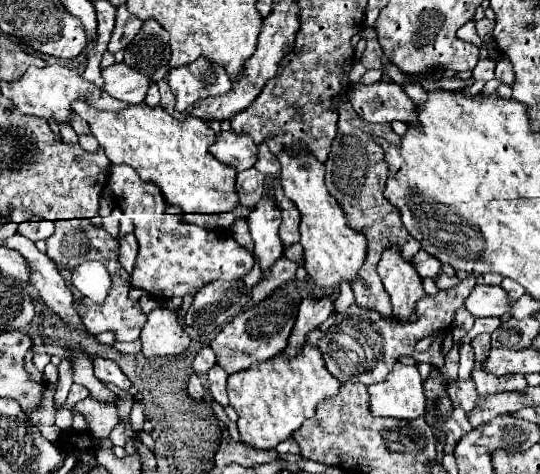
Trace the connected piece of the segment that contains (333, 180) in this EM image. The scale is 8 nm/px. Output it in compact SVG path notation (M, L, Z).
M343 102L339 106L339 134L333 140L333 148L329 152L329 158L325 162L325 184L333 198L337 198L339 206L347 214L347 222L353 230L359 230L367 238L367 258L363 266L359 268L359 278L351 282L351 288L355 292L355 302L365 310L377 310L381 316L391 316L391 302L387 298L387 292L383 290L381 278L377 274L377 262L383 254L383 250L391 244L399 246L401 255L405 260L411 261L413 256L421 249L420 242L411 238L411 234L405 230L401 222L399 210L389 204L389 200L383 196L385 180L387 180L387 164L383 162L383 150L375 146L373 136L383 136L385 140L399 140L399 136L391 130L389 124L371 126L369 122L363 122L353 106L349 102Z

